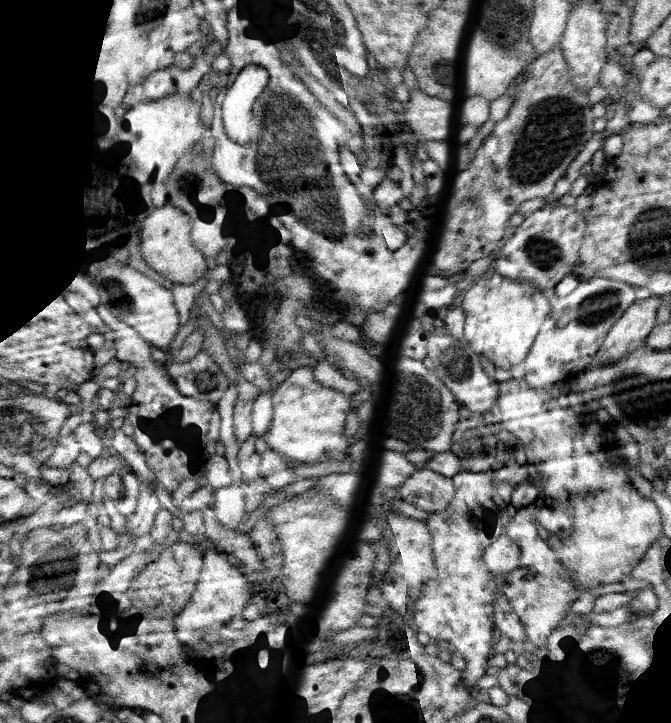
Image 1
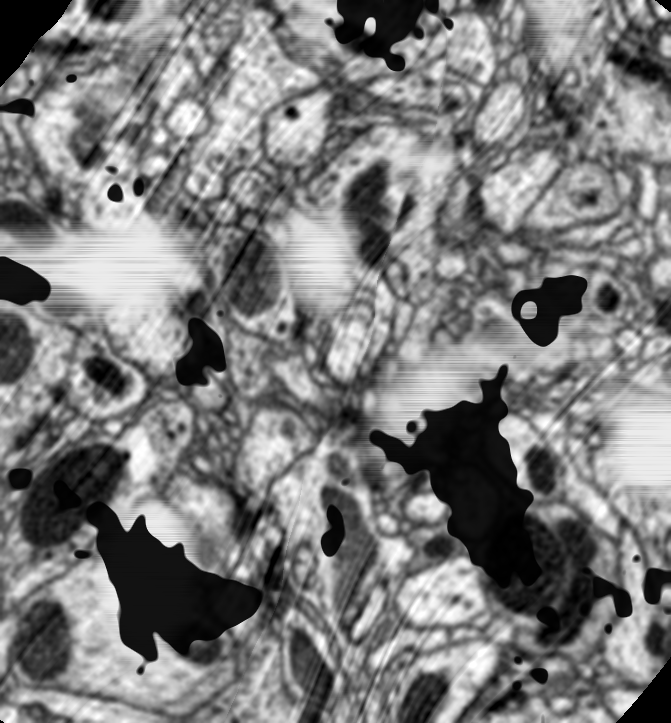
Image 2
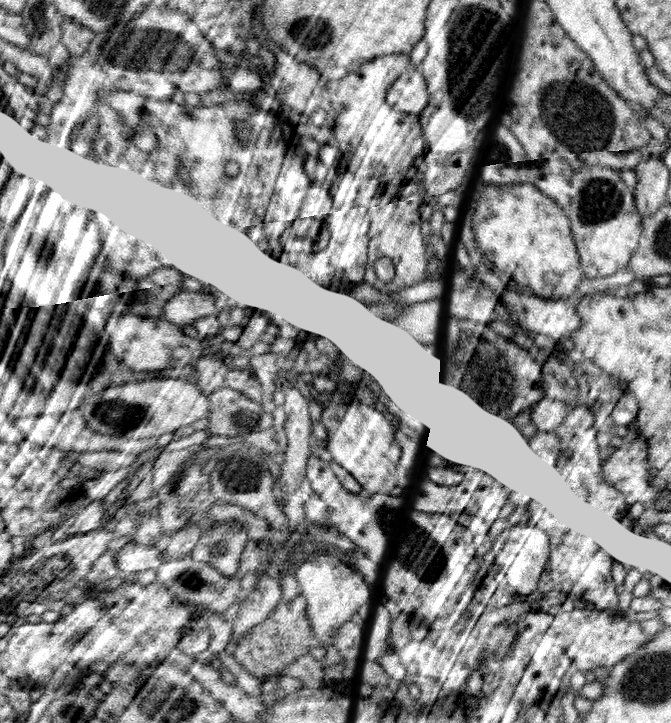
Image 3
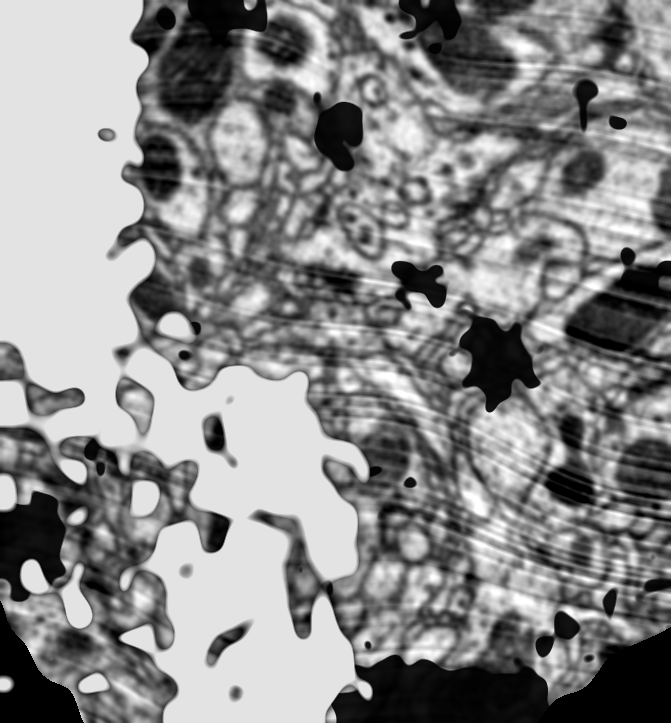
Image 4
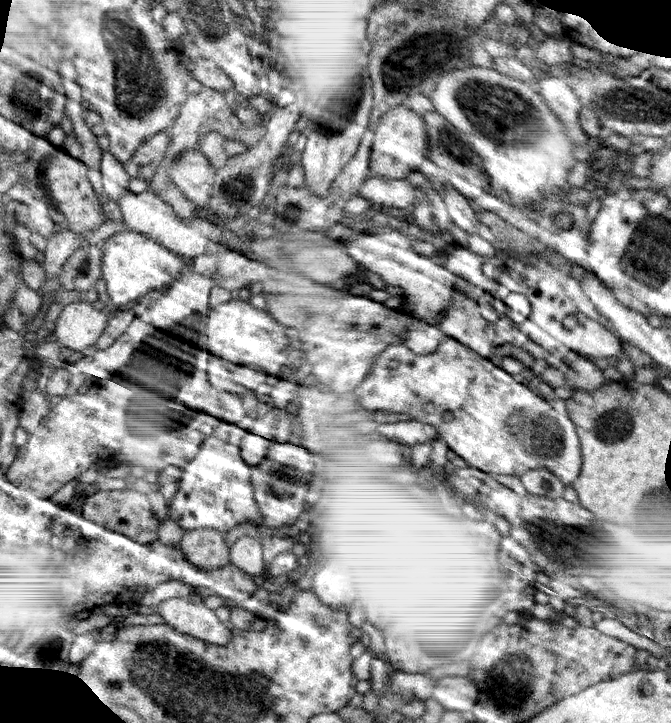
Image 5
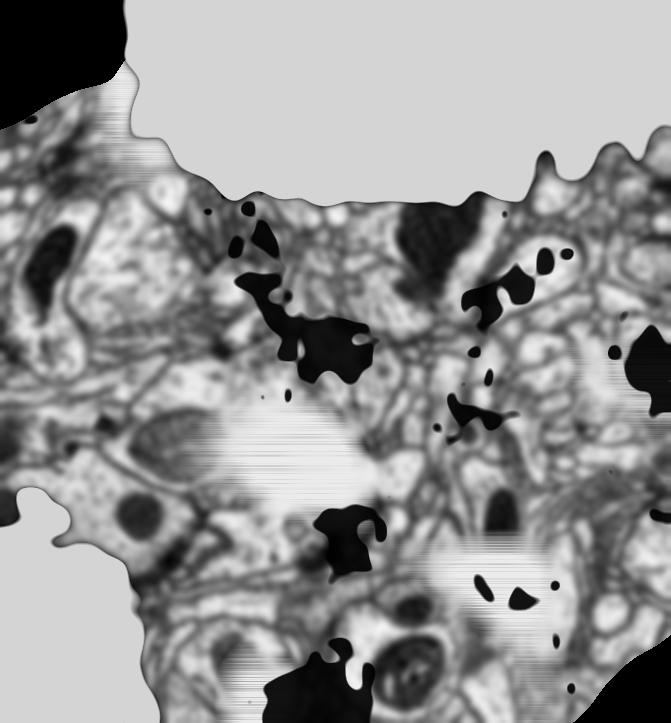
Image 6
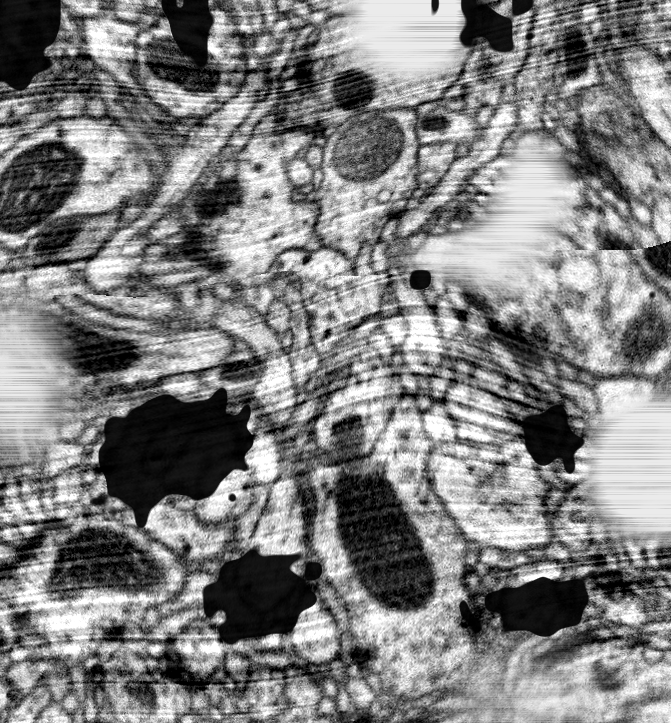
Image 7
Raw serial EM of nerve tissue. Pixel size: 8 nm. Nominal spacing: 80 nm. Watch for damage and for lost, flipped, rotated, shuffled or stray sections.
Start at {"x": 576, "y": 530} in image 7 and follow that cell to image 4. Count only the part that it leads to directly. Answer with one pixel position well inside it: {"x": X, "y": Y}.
{"x": 385, "y": 578}

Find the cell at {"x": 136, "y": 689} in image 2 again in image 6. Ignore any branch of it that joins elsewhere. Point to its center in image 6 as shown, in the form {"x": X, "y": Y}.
{"x": 65, "y": 495}

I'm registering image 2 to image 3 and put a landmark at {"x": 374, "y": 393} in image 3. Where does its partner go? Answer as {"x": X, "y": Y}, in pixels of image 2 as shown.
{"x": 318, "y": 378}

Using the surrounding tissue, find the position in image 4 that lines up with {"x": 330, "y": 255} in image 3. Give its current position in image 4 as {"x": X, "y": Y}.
{"x": 364, "y": 263}

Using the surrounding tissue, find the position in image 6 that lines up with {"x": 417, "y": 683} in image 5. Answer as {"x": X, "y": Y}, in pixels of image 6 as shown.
{"x": 58, "y": 195}

